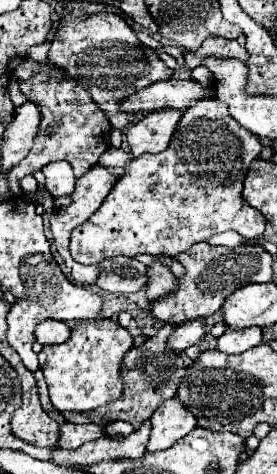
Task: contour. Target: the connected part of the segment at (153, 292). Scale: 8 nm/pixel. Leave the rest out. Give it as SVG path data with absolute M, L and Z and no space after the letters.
M156 262L148 268L148 278L150 280L146 284L146 296L150 302L178 290L178 278L166 266L160 266L160 262Z

